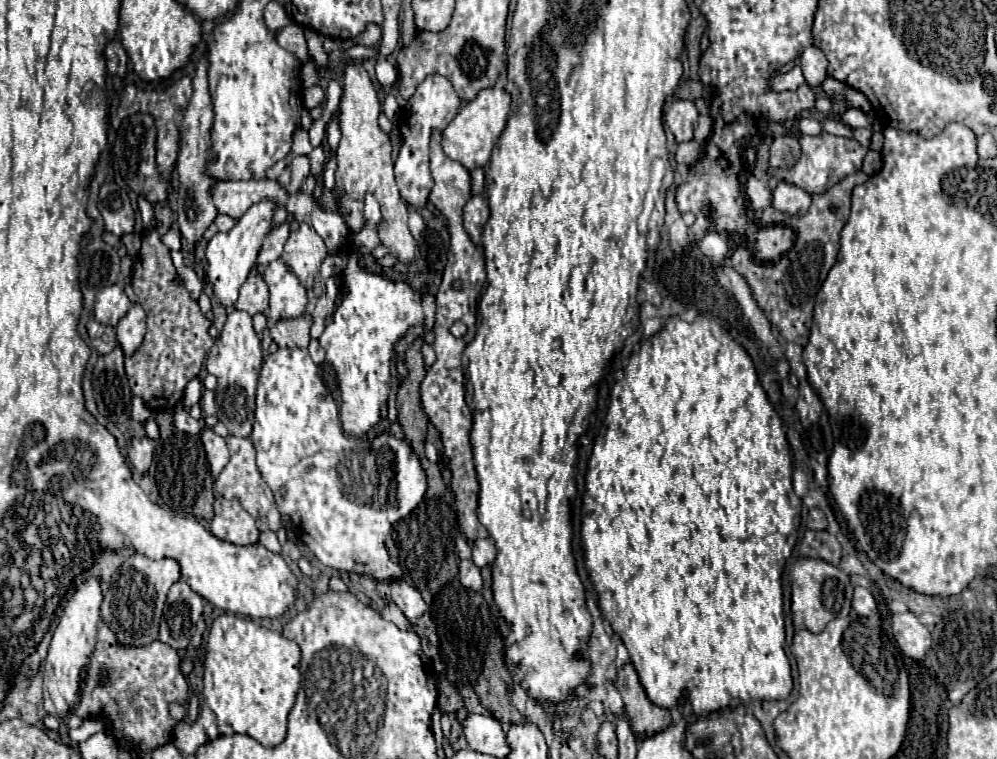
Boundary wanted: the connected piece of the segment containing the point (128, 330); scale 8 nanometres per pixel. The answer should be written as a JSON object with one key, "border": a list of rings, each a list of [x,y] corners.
{"border":[[[141,304],[131,306],[127,316],[119,320],[115,332],[117,332],[117,344],[121,346],[123,354],[125,356],[135,354],[137,348],[141,346],[143,334],[145,334],[145,312],[143,312]]]}

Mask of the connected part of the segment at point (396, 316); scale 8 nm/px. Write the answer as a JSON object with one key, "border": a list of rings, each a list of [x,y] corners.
{"border":[[[367,194],[365,198],[365,218],[367,224],[361,232],[353,234],[353,252],[349,252],[349,264],[343,270],[343,278],[345,278],[345,286],[347,286],[347,294],[341,298],[339,306],[335,308],[333,318],[327,322],[325,332],[319,338],[319,344],[325,348],[327,356],[325,360],[331,362],[331,366],[337,372],[337,380],[339,380],[339,390],[341,390],[341,408],[339,408],[339,418],[341,418],[341,426],[345,430],[345,434],[349,436],[363,436],[367,434],[369,428],[373,428],[379,422],[379,412],[381,406],[387,402],[389,392],[391,392],[391,358],[395,352],[395,344],[399,342],[399,338],[403,338],[407,334],[409,328],[413,326],[423,326],[425,332],[433,328],[435,322],[435,298],[433,296],[423,296],[423,300],[409,288],[409,284],[402,281],[392,281],[382,275],[370,273],[363,270],[357,264],[357,258],[363,254],[369,254],[375,246],[379,246],[379,238],[377,238],[377,224],[381,222],[381,210],[379,204],[375,202],[375,198],[371,198],[371,194]]]}

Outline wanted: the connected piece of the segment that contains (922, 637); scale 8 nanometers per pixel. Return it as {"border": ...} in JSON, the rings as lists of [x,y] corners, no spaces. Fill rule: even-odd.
{"border":[[[893,614],[891,618],[893,636],[901,652],[913,660],[923,660],[931,646],[931,632],[923,626],[915,614]]]}

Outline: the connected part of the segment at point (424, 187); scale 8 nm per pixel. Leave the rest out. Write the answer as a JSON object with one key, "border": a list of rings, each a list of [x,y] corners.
{"border":[[[439,74],[427,76],[415,90],[415,94],[407,100],[401,118],[399,118],[399,130],[403,136],[403,146],[399,150],[397,162],[395,162],[395,178],[397,186],[401,190],[401,196],[415,208],[423,208],[427,202],[427,196],[433,188],[433,178],[429,172],[429,140],[435,130],[443,130],[459,112],[461,100],[451,86],[451,82]]]}

